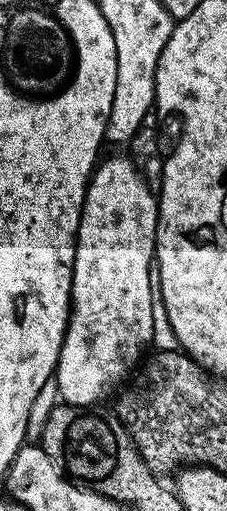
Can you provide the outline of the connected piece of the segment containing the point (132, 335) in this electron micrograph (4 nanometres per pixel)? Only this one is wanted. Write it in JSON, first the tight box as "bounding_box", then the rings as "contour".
{"bounding_box":[55,156,159,407],"contour":[[[130,156],[111,157],[105,161],[91,175],[91,181],[87,184],[87,197],[83,200],[83,213],[79,216],[79,233],[75,237],[75,262],[71,276],[71,314],[67,317],[65,339],[55,368],[61,401],[69,406],[95,407],[103,403],[111,392],[114,394],[140,364],[144,356],[143,348],[151,345],[153,335],[149,267],[155,259],[159,202]]]}

